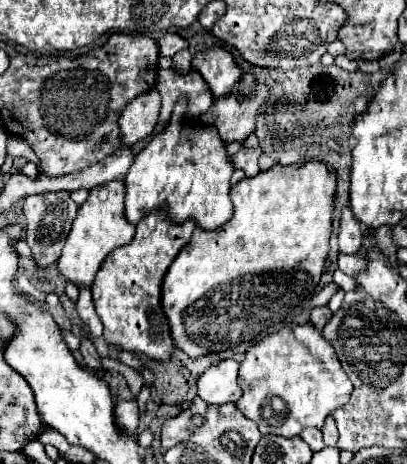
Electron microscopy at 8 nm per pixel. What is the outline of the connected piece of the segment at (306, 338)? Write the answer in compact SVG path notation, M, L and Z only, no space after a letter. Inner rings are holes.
M312 322L286 326L252 344L240 364L238 384L244 390L242 398L236 402L240 412L254 420L262 434L286 438L298 436L306 426L322 428L326 416L332 414L334 408L344 406L352 394L352 382L344 374L334 348ZM280 402L286 404L284 418Z

